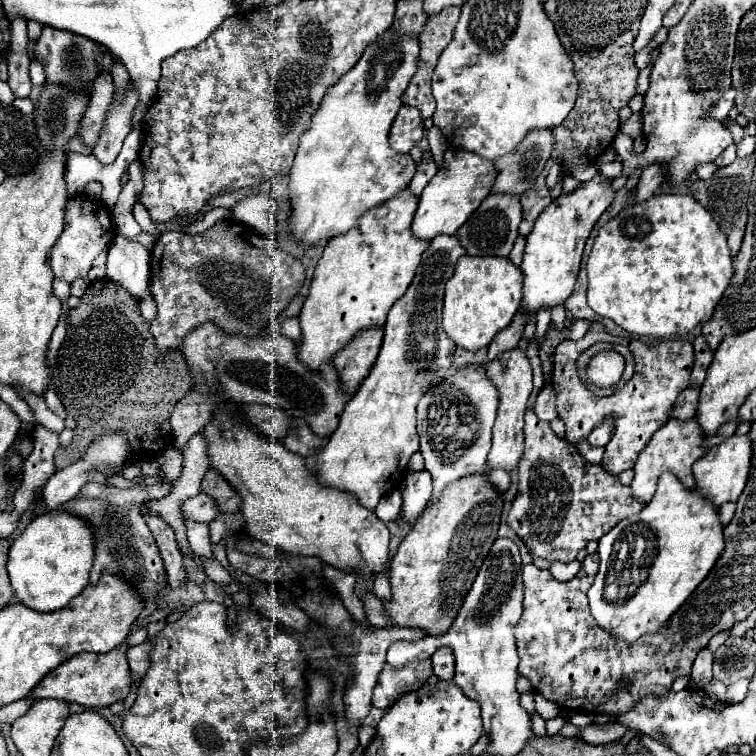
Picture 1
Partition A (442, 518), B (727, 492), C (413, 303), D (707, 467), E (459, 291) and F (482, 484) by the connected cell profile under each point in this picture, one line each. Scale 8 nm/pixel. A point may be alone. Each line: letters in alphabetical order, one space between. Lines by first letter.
A F
B D
C
E

